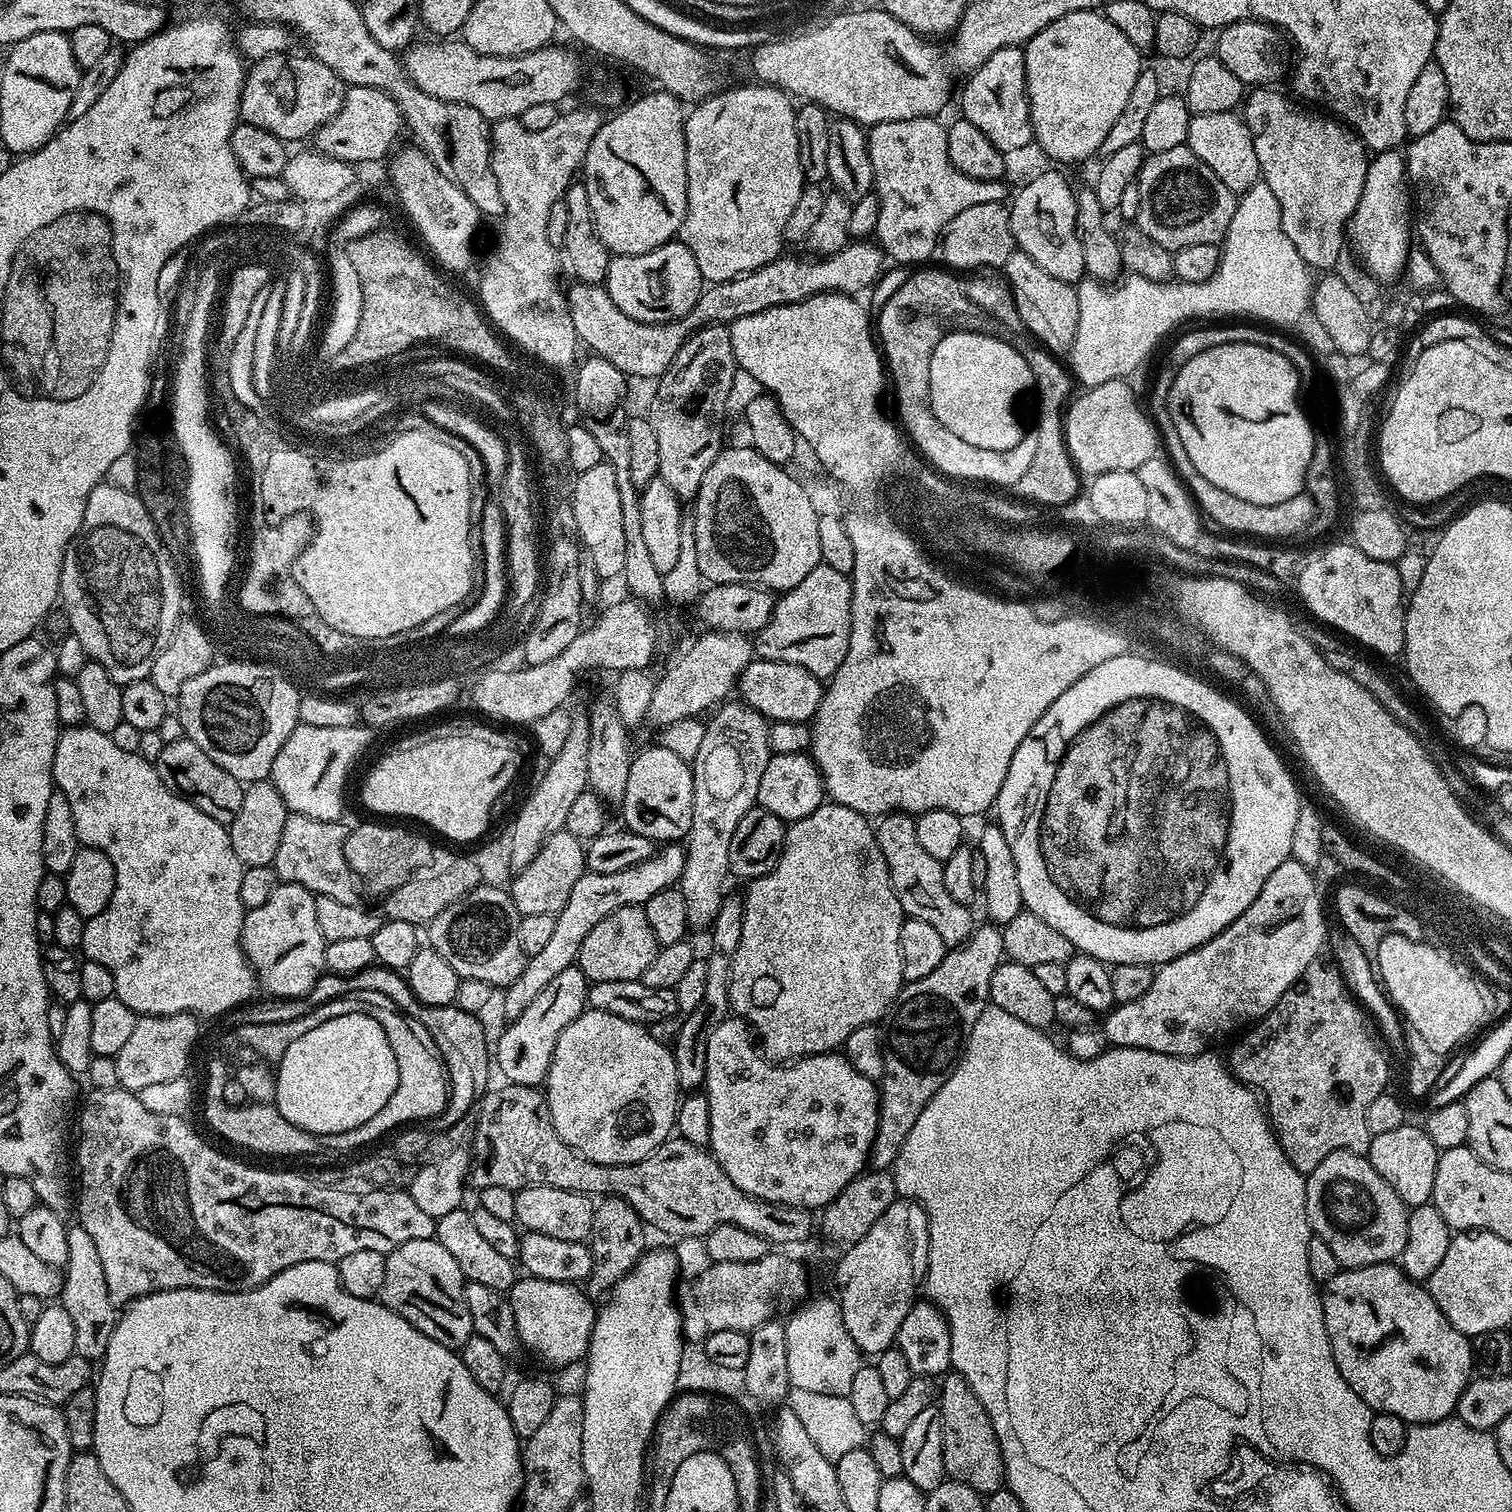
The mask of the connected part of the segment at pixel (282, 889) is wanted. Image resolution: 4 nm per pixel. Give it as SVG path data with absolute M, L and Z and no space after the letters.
M283 882L277 883L274 894L270 894L269 900L264 905L257 908L249 908L244 914L244 934L242 943L244 945L244 956L248 963L251 964L253 972L256 973L256 978L261 989L265 988L265 993L271 994L276 998L283 998L285 996L301 996L306 994L314 986L314 982L325 971L324 966L324 945L326 943L322 930L318 930L318 910L316 909L316 893L306 890L306 886L298 886L297 884L285 884Z

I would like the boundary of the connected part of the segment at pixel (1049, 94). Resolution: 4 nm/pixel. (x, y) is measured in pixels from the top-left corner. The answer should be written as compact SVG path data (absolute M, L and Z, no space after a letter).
M1093 10L1090 12L1075 12L1074 14L1066 14L1062 18L1058 18L1058 22L1050 22L1050 26L1046 26L1046 30L1042 30L1038 34L1034 34L1034 38L1030 38L1027 44L1023 45L1024 61L1026 62L1026 86L1028 87L1028 105L1030 106L1030 114L1032 115L1032 134L1035 143L1040 143L1040 148L1052 160L1061 160L1064 164L1076 164L1079 160L1088 160L1093 155L1099 153L1102 141L1106 139L1106 134L1110 134L1110 126L1114 126L1118 114L1122 114L1123 108L1126 107L1126 101L1133 88L1134 82L1138 82L1138 74L1142 71L1140 64L1141 49L1134 46L1134 42L1130 42L1130 38L1126 38L1126 34L1122 34L1122 30L1118 30L1118 26L1114 26L1114 22L1107 20L1103 11Z

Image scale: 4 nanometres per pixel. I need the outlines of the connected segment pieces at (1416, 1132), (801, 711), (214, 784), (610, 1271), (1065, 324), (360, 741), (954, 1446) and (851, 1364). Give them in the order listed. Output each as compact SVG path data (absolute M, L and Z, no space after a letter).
M1405 1122L1387 1134L1378 1134L1372 1138L1367 1150L1370 1166L1382 1174L1382 1178L1402 1198L1409 1209L1417 1208L1419 1204L1427 1204L1432 1199L1434 1190L1434 1174L1438 1174L1438 1158L1441 1149L1434 1146L1430 1134L1423 1127L1412 1122Z
M753 658L746 666L746 670L742 670L738 681L738 696L743 703L749 704L755 712L762 714L765 720L775 722L808 722L815 716L818 706L824 697L825 685L814 674L810 674L810 670L806 670L802 666L794 666L786 662L774 662L773 660L762 660Z
M179 738L172 740L157 756L154 763L158 770L158 778L174 794L178 794L186 802L198 806L202 814L210 814L218 823L231 826L234 818L238 818L238 810L242 810L242 798L244 797L245 785L234 774L222 770L206 750L202 750L193 740Z
M605 1196L592 1210L592 1275L586 1281L589 1293L611 1293L612 1288L644 1255L644 1232L646 1225L639 1214L628 1205L627 1200L617 1196Z
M1019 250L1006 258L1002 275L1012 287L1014 302L1025 329L1029 333L1032 331L1031 335L1047 351L1053 354L1067 353L1078 330L1078 294L1075 287L1062 282L1062 278L1054 278L1054 274L1046 274L1046 270L1042 270L1042 266L1038 266L1038 262L1030 258L1030 254Z
M297 724L296 729L286 738L278 758L274 758L272 784L282 794L289 813L297 812L306 818L318 818L322 822L339 821L344 812L344 787L348 784L348 775L352 772L352 763L364 752L364 747L372 740L373 729L367 726L310 726Z
M952 1370L939 1381L938 1407L942 1414L942 1446L944 1447L944 1471L947 1479L957 1480L974 1491L987 1494L1005 1487L1004 1455L998 1442L998 1434L990 1422L990 1414L978 1402L974 1390L959 1372Z
M828 1296L811 1300L801 1303L784 1325L790 1385L812 1393L848 1397L854 1374L858 1374L862 1363L862 1354L842 1322L839 1303Z

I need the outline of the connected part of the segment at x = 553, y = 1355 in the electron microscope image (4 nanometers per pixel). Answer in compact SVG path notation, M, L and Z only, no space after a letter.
M524 1274L517 1279L516 1285L506 1295L510 1302L510 1310L514 1312L516 1333L525 1349L529 1348L540 1359L550 1364L572 1364L575 1360L583 1361L587 1357L590 1334L594 1330L598 1308L595 1303L592 1305L593 1297L583 1287L566 1282L550 1282Z

